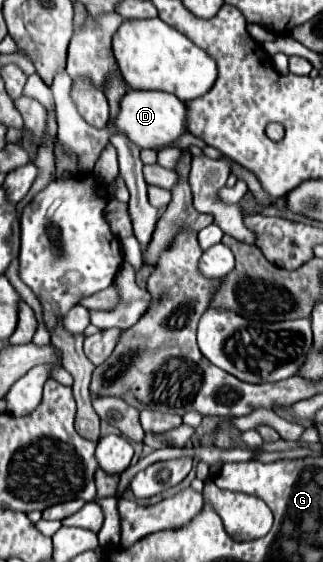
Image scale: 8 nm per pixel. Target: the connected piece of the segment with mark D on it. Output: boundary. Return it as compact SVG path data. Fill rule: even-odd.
M127 90L115 126L125 132L139 148L165 148L187 134L187 106L167 92Z

